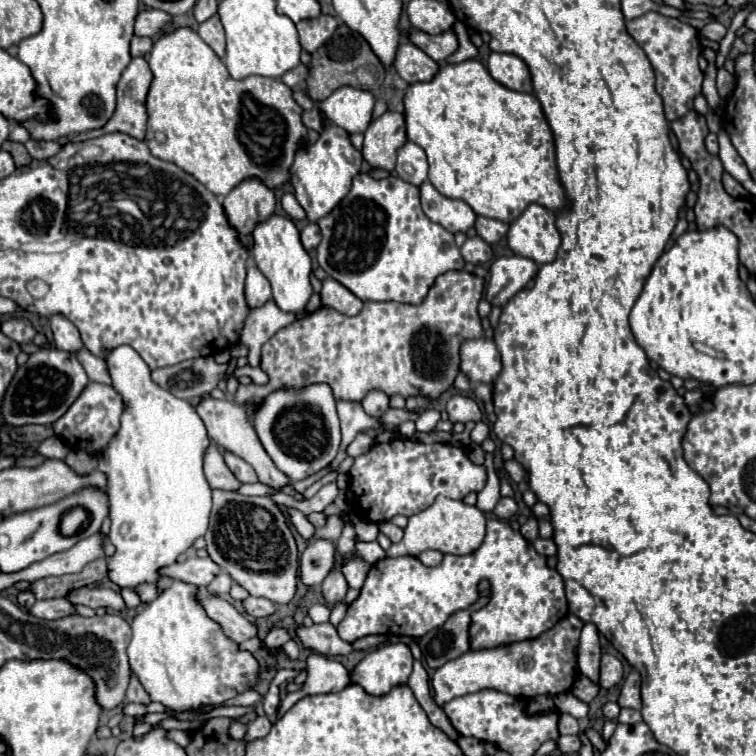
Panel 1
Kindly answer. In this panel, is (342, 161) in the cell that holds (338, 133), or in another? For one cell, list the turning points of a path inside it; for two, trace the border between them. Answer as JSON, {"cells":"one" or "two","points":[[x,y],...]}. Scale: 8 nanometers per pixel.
{"cells":"one","points":[[338,159]]}

